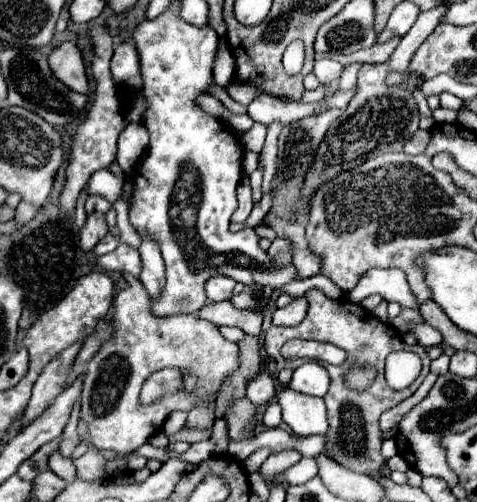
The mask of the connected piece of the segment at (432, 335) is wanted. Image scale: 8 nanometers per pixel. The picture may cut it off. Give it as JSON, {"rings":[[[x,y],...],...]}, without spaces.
{"rings":[[[420,322],[412,326],[412,334],[416,336],[416,340],[424,347],[438,346],[442,343],[443,338],[436,328],[432,328],[428,322]]]}

